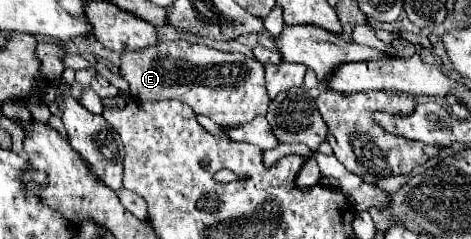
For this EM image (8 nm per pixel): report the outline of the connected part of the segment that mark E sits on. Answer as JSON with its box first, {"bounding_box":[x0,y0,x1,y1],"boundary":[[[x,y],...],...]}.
{"bounding_box":[120,39,268,125],"boundary":[[[184,39],[156,43],[142,51],[120,55],[120,73],[130,83],[132,97],[140,101],[178,99],[196,113],[210,117],[216,125],[240,125],[256,115],[266,115],[268,93],[264,65],[242,53],[224,53]]]}

